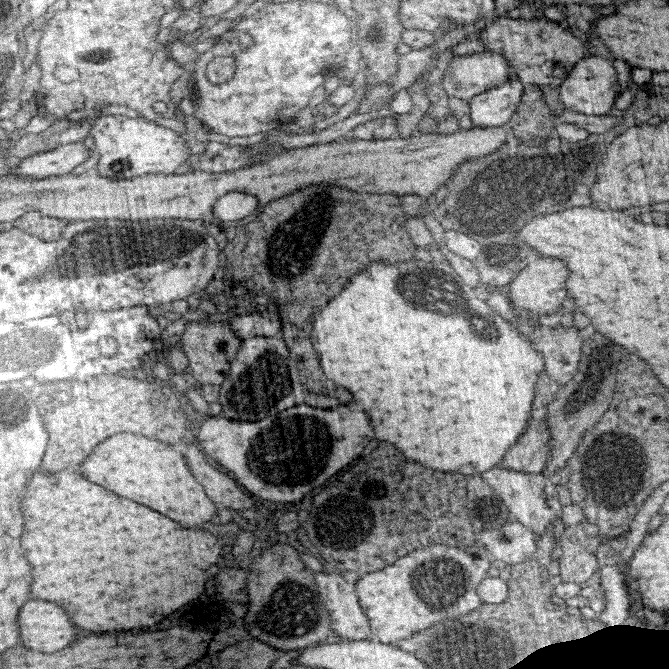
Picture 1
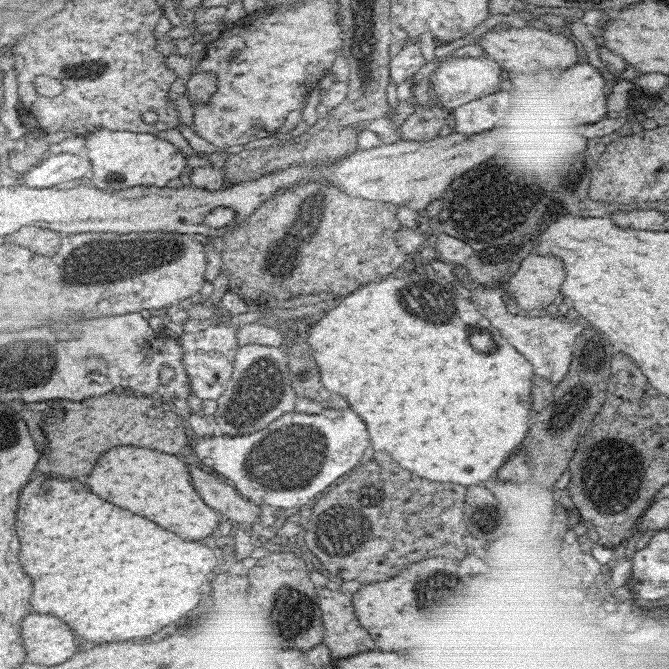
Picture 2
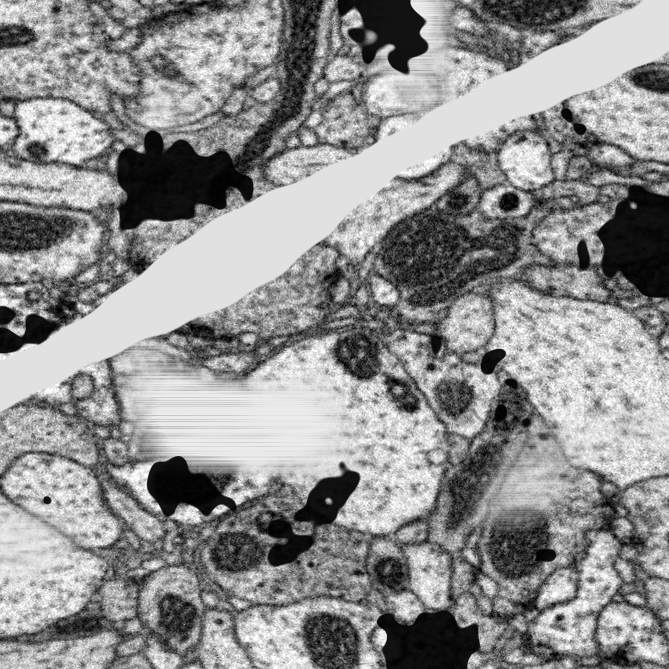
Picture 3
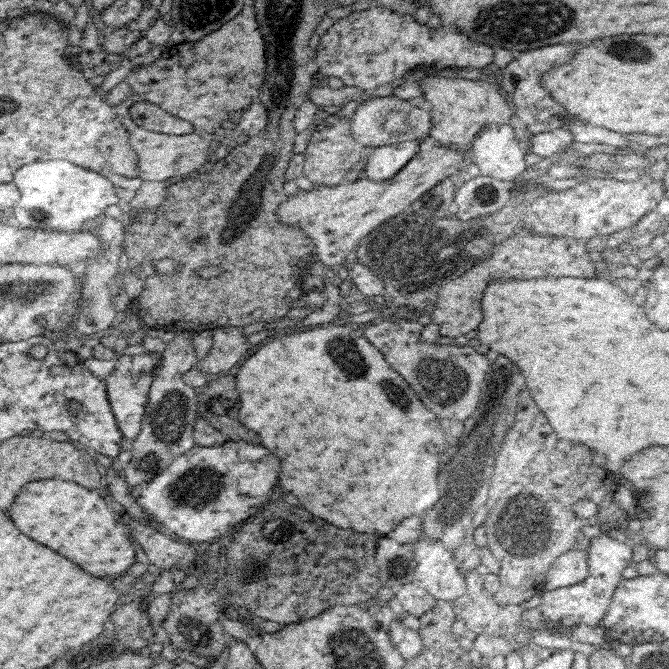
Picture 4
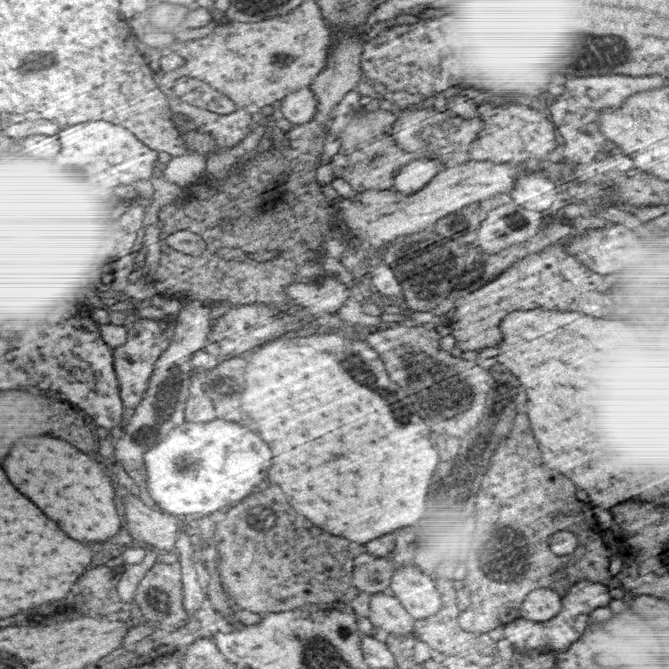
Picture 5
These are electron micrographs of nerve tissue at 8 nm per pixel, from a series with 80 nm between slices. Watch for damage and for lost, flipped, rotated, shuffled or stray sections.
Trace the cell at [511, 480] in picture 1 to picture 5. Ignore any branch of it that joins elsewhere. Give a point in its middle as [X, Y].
[418, 593]

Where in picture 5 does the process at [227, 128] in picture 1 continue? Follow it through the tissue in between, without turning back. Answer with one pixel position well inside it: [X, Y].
[258, 64]

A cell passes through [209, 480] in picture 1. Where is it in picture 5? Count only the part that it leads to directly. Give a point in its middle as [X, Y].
[150, 528]

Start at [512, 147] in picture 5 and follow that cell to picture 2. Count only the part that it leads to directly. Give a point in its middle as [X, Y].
[535, 61]

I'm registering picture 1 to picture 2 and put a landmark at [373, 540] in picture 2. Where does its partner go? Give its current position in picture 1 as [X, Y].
[378, 532]

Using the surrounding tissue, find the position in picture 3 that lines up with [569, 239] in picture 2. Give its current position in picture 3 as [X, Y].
[495, 293]

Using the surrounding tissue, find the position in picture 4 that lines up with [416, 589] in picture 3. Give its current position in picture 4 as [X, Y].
[421, 577]

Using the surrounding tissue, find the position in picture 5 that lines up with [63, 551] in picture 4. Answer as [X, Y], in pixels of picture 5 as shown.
[41, 507]

